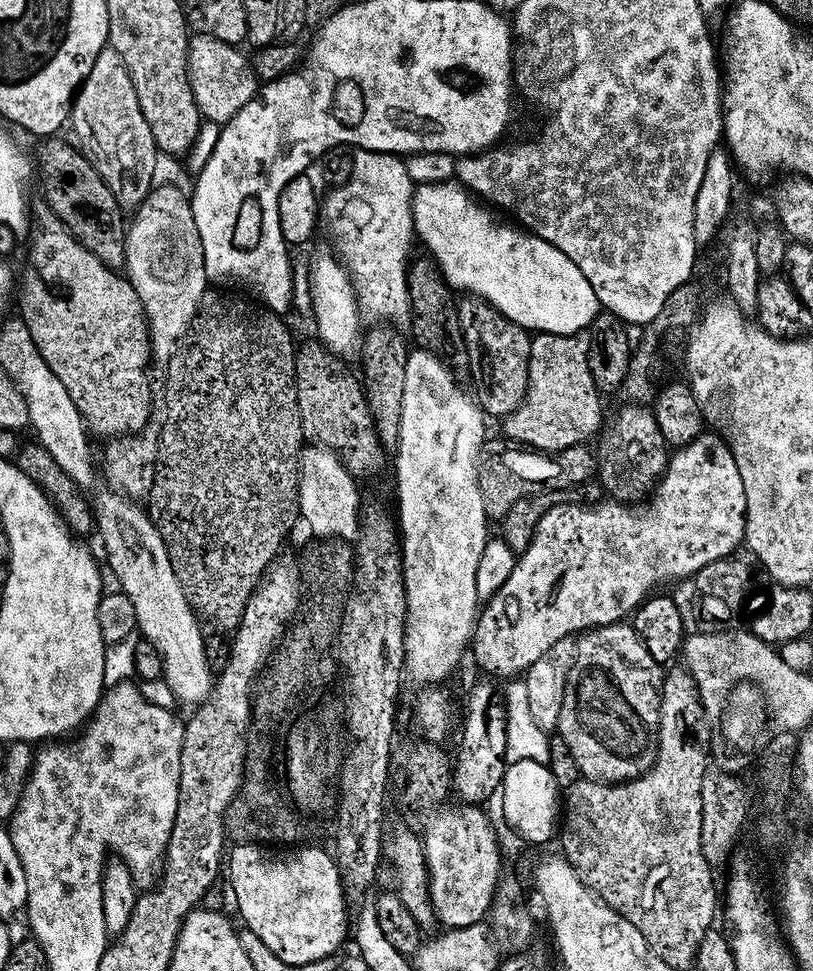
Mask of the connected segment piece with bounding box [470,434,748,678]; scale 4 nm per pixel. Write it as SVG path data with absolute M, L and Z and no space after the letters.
M705 434L696 439L693 444L687 444L681 447L675 455L671 457L667 471L658 483L658 492L653 495L641 508L636 508L631 512L624 502L608 502L612 504L600 504L597 508L591 508L588 504L575 504L569 502L566 504L558 504L552 508L543 518L542 522L536 527L536 533L532 539L532 544L519 557L516 569L510 576L510 580L502 586L501 590L479 615L479 623L477 625L478 635L471 644L471 651L476 651L476 660L482 667L486 668L493 677L516 678L521 674L527 673L528 670L539 660L545 659L549 655L551 648L556 648L563 642L567 636L572 636L575 632L584 632L587 628L602 628L598 630L608 630L619 620L624 620L633 615L636 609L649 599L657 591L659 584L668 584L671 580L684 580L687 578L695 578L696 575L706 566L710 566L714 562L726 559L727 556L733 555L732 544L736 544L736 540L745 543L740 536L740 528L747 530L748 526L748 507L746 506L746 488L740 488L742 483L742 474L738 473L739 461L732 464L736 459L735 454L728 456L730 452L724 452L724 448L720 448L720 444L716 444L716 434Z

